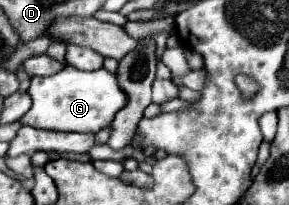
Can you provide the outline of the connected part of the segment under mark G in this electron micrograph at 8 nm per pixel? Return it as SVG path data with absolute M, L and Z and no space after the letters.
M64 65L62 71L48 77L32 77L28 95L32 99L32 107L20 119L20 123L62 133L98 133L98 129L108 127L114 121L114 115L128 103L116 75L108 73L106 69L80 71L72 65Z

